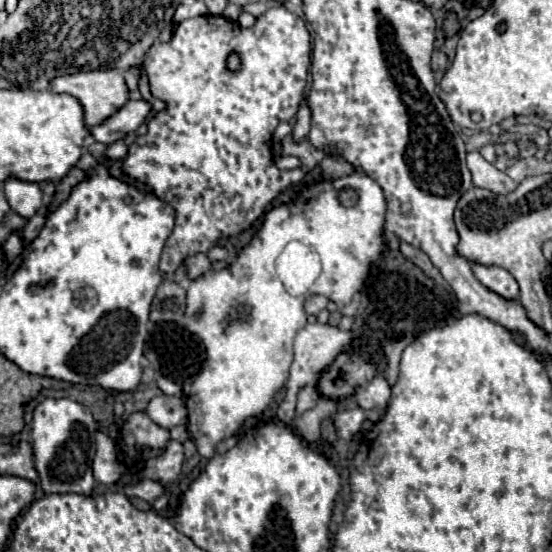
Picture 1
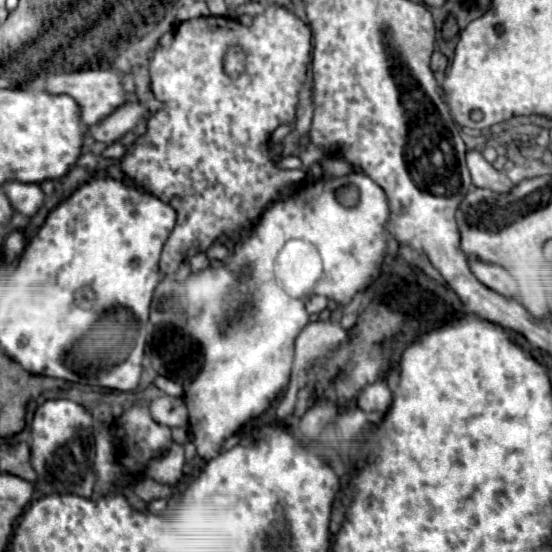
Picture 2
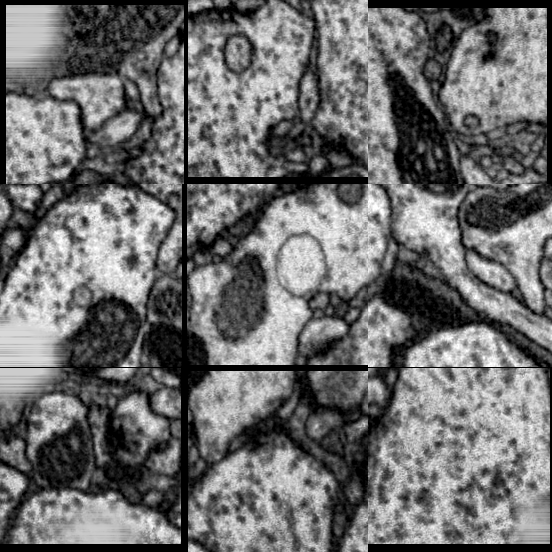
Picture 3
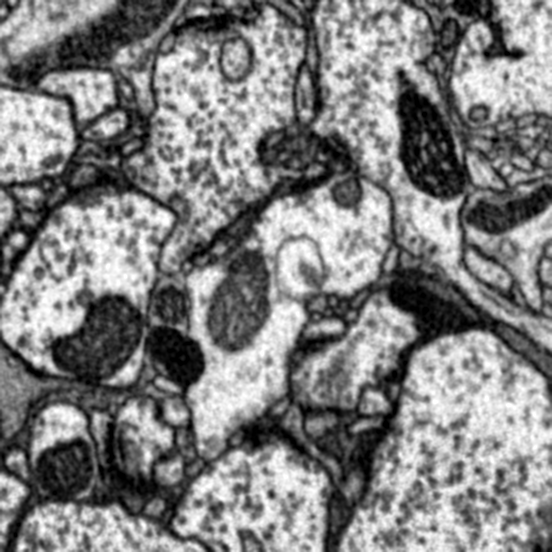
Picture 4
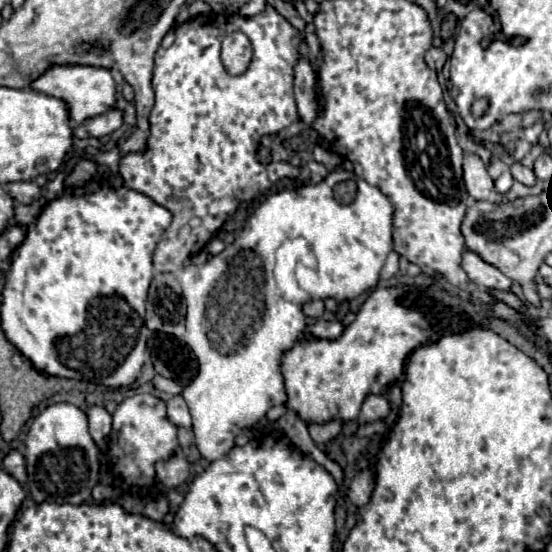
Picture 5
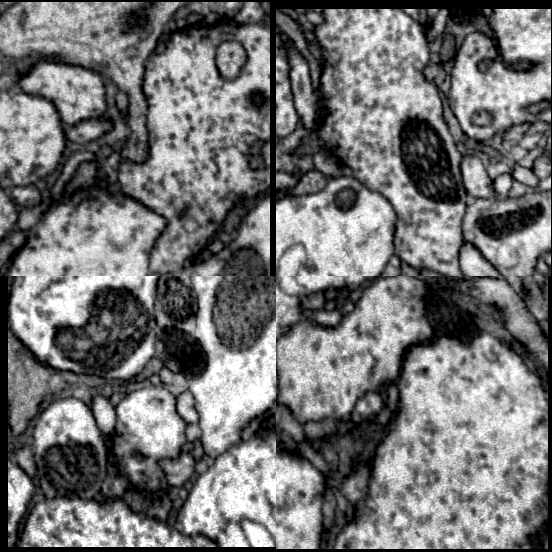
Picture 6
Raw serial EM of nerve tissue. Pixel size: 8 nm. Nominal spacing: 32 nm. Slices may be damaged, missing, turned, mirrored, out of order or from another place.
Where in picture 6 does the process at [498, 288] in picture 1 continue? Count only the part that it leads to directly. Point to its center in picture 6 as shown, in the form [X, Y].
[474, 265]

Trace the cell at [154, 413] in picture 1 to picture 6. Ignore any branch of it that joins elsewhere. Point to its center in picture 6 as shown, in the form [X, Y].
[185, 403]

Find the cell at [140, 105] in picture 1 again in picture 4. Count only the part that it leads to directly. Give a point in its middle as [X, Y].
[108, 127]

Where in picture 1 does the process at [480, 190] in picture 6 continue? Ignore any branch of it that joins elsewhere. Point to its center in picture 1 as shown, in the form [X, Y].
[486, 175]

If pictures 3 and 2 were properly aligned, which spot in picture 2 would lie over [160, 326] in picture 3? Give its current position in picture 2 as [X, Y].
[162, 327]

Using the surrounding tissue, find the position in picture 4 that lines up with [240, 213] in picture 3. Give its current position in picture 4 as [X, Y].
[237, 216]

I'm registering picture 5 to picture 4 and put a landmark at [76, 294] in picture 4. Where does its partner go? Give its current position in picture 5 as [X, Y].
[75, 292]

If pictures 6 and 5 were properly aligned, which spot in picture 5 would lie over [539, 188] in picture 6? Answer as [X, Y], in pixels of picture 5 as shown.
[539, 192]

